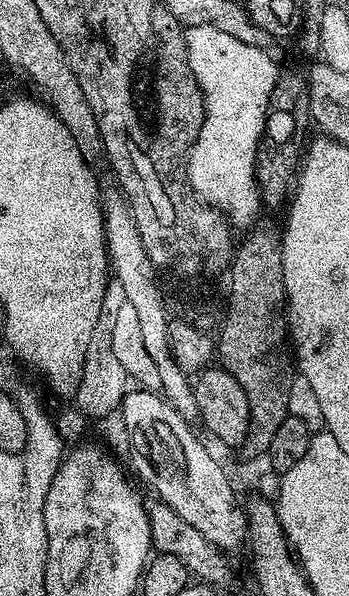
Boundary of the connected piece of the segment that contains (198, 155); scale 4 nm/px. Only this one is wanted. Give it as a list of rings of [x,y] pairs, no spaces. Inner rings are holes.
[[[189,25],[186,26],[185,36],[189,67],[201,87],[205,103],[205,119],[187,157],[187,179],[200,201],[212,209],[218,209],[236,230],[246,230],[256,220],[255,212],[261,209],[259,186],[255,184],[255,156],[259,143],[263,140],[267,104],[273,95],[275,83],[279,80],[280,70],[275,69],[275,61],[266,53],[268,50],[264,46],[242,42],[219,31],[215,26]]]

